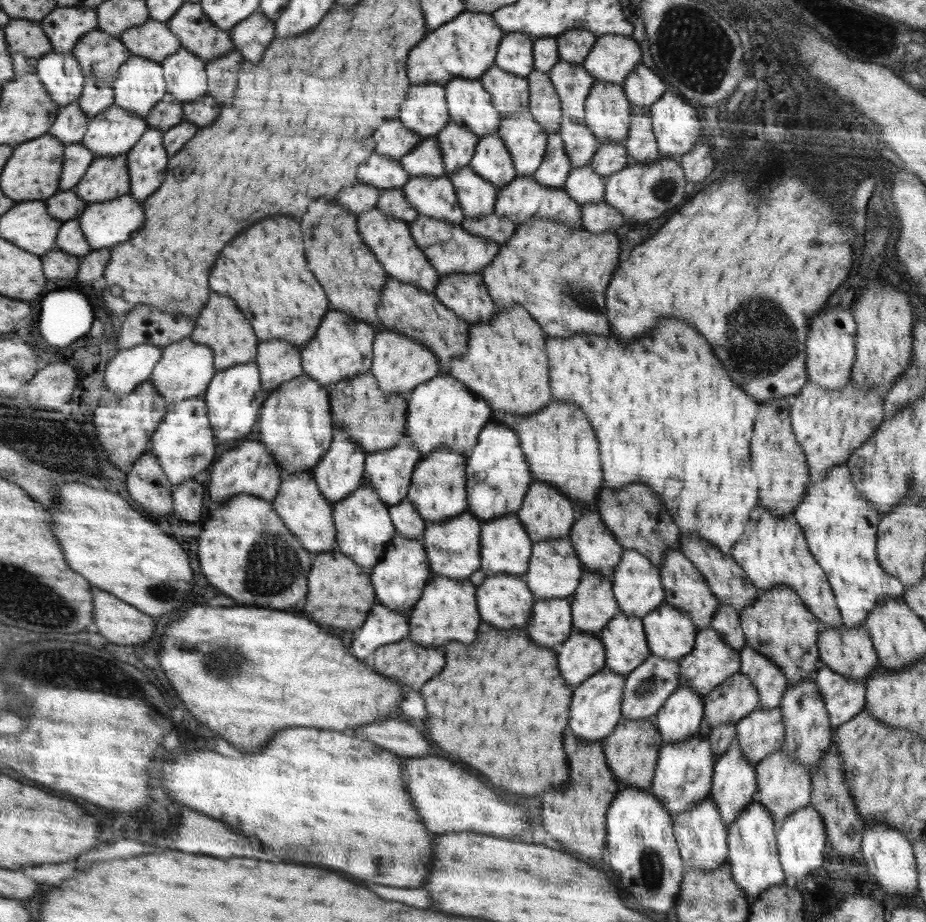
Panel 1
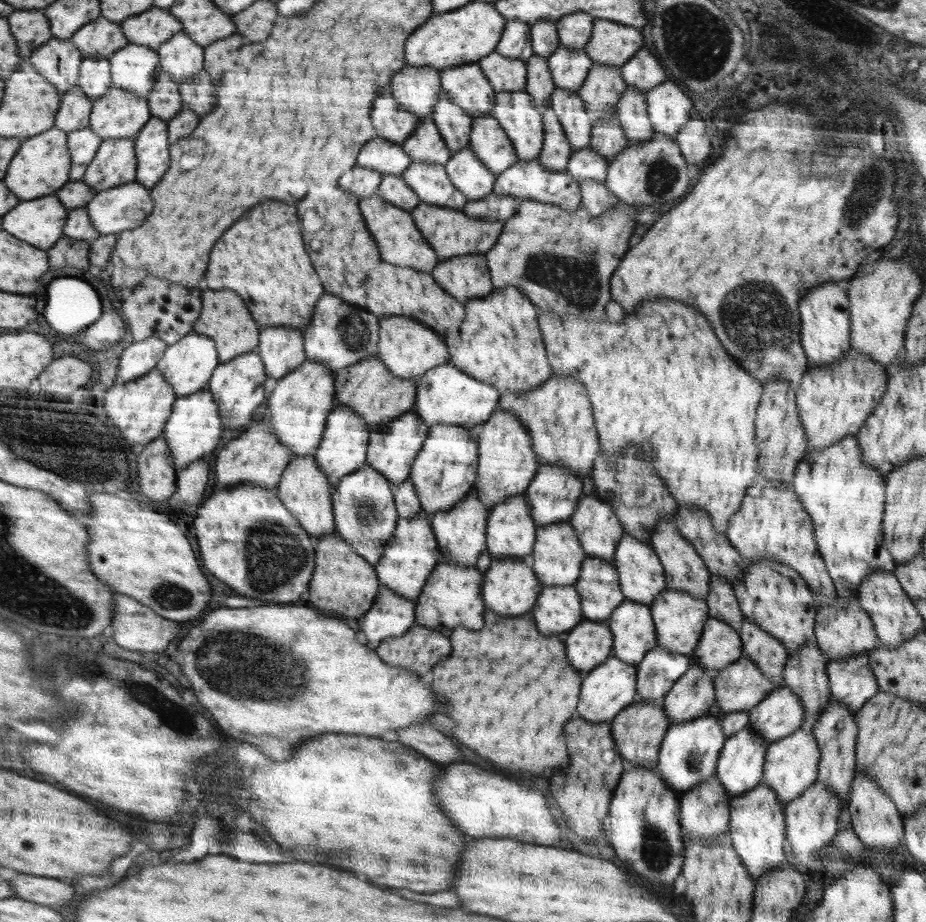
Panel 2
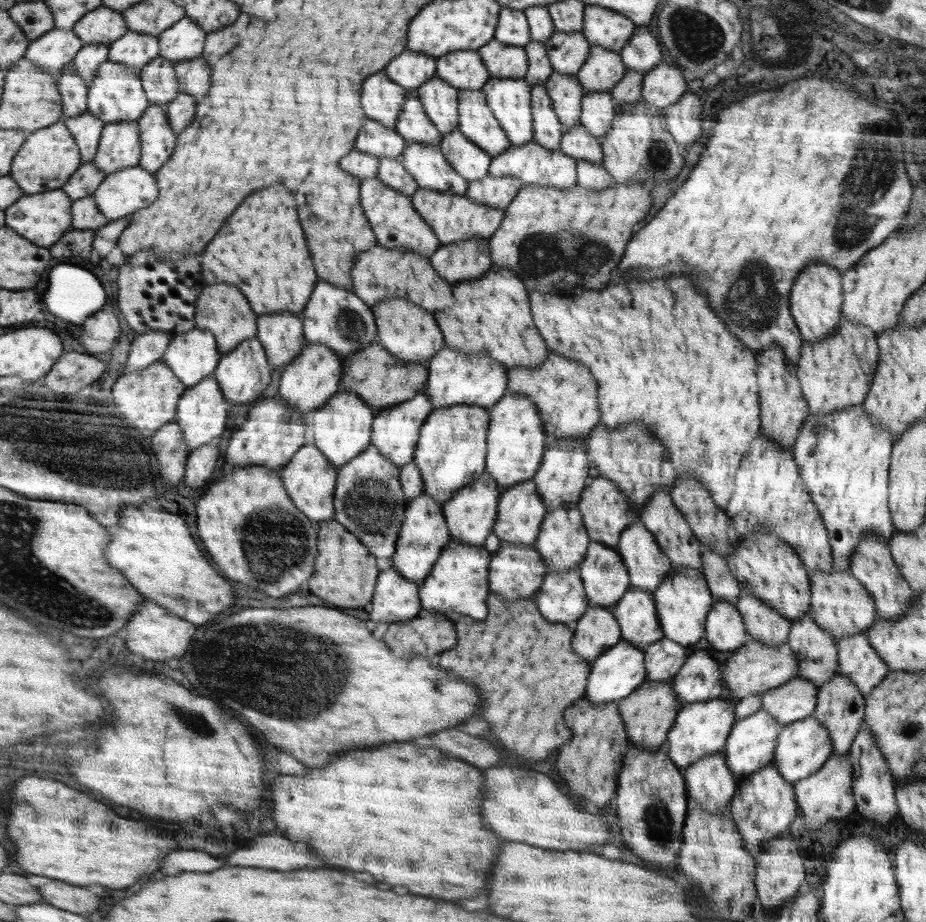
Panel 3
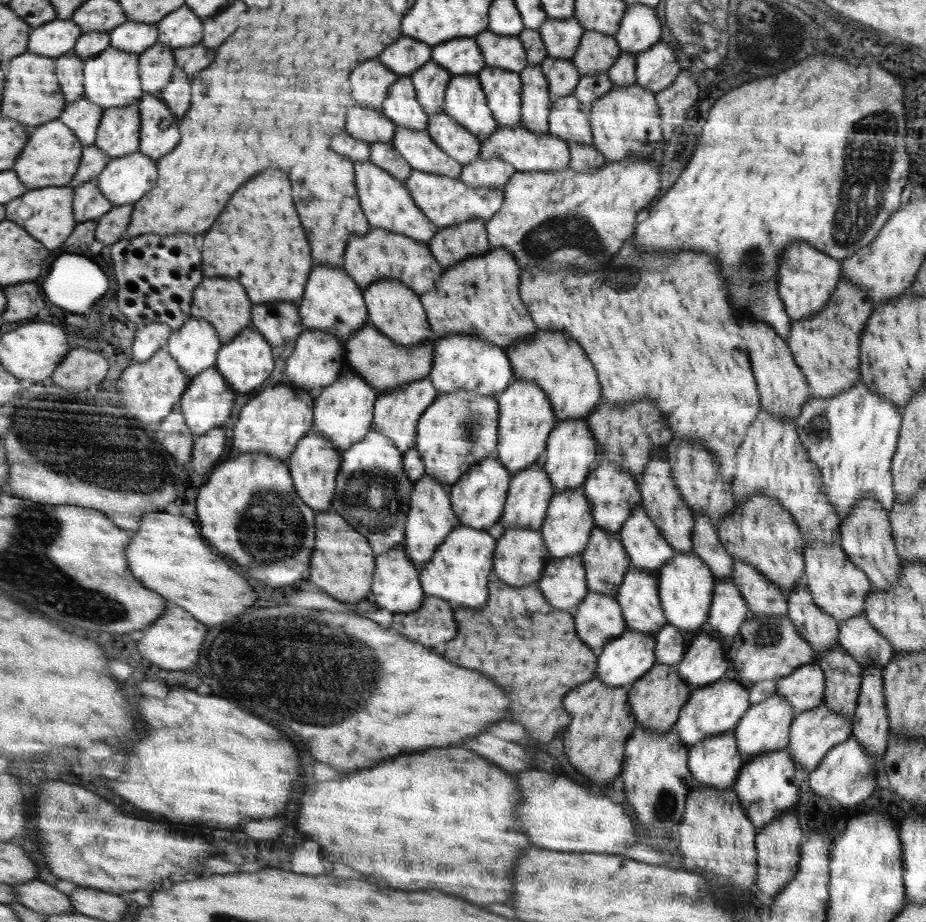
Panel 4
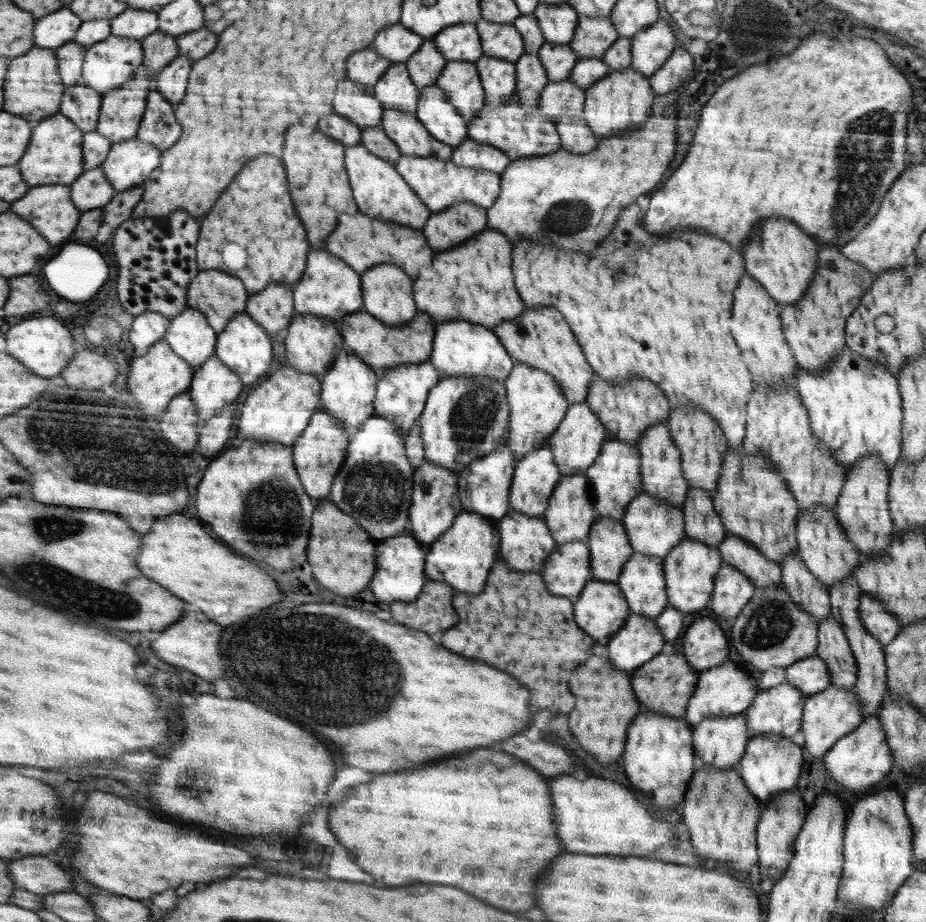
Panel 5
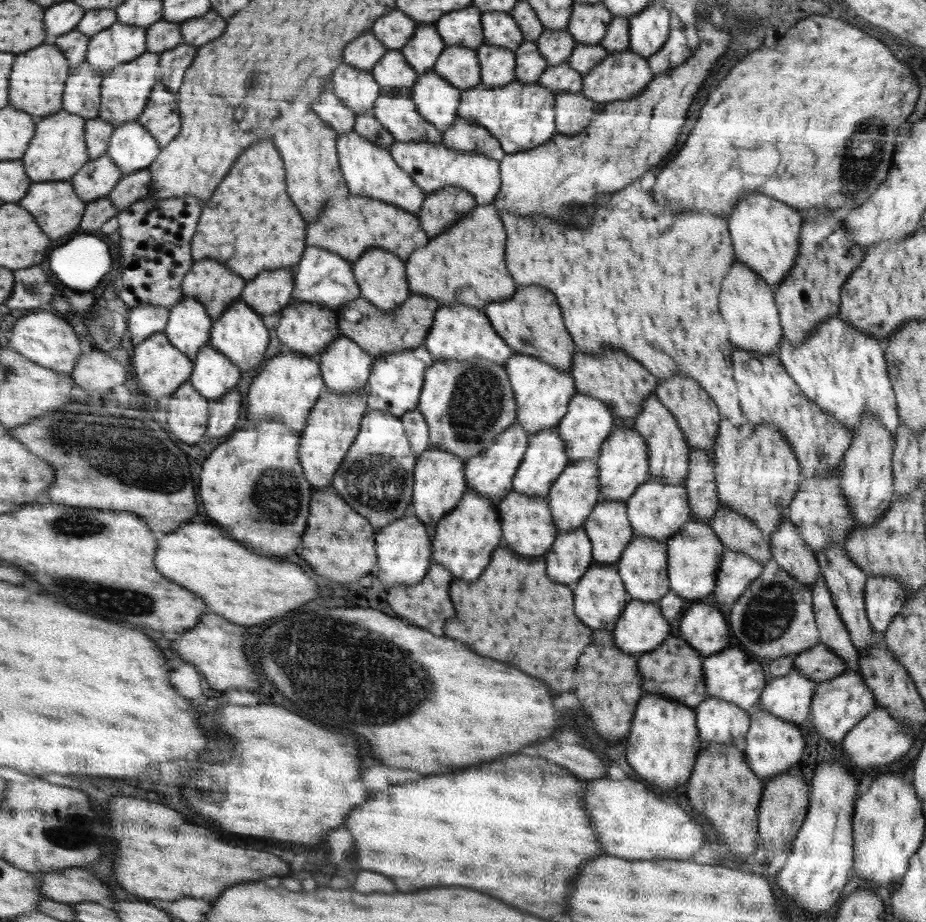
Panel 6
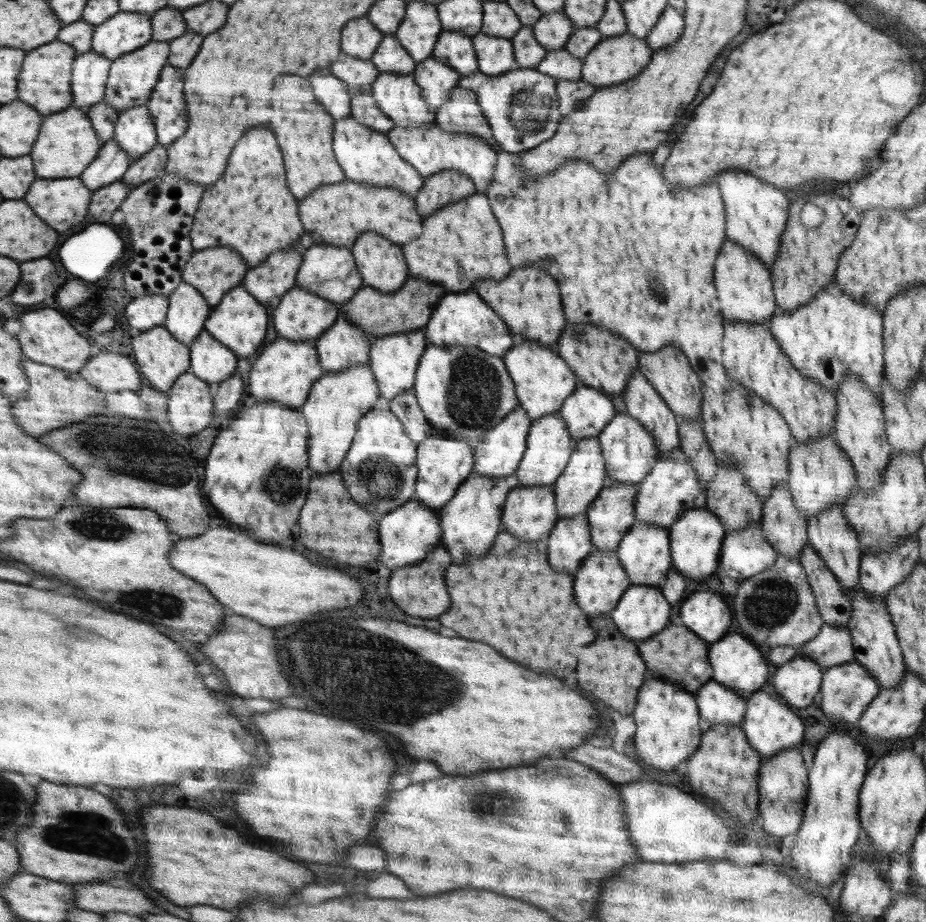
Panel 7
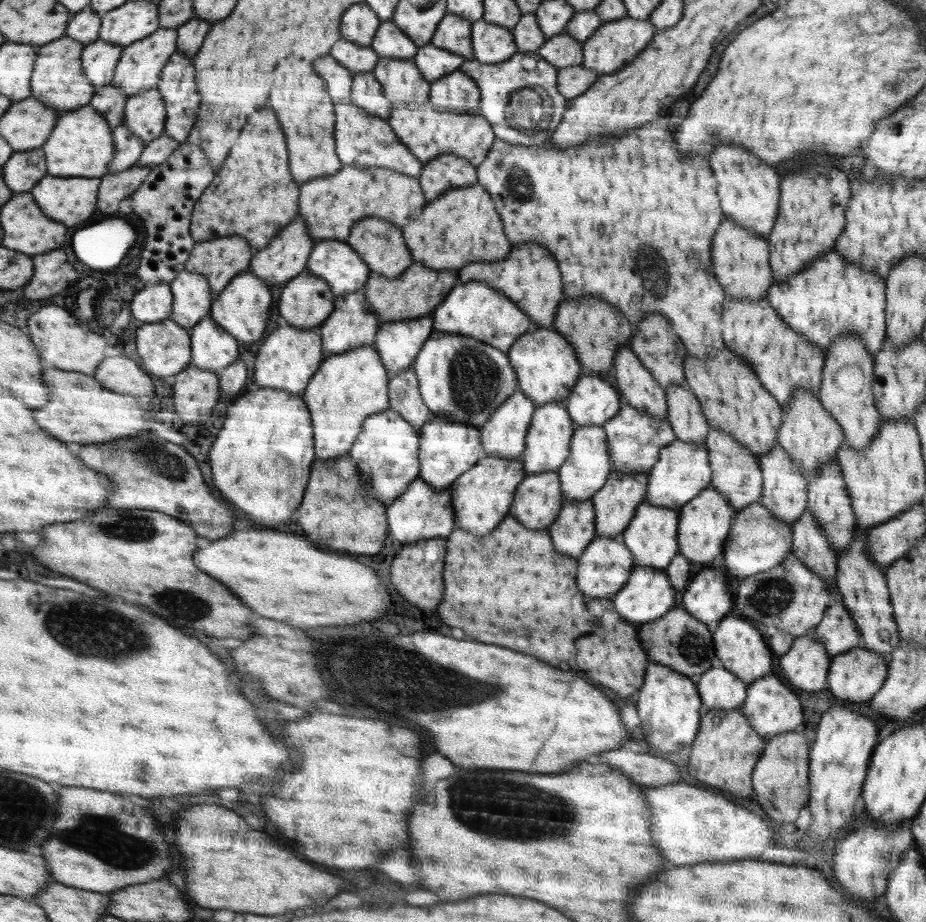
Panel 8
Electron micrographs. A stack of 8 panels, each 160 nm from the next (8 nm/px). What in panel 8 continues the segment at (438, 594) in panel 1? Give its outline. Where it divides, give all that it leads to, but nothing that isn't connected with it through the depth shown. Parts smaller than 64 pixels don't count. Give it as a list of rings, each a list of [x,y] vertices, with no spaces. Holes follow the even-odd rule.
[[[487,454],[470,471],[460,475],[449,490],[454,501],[456,529],[468,530],[476,536],[484,536],[499,526],[510,512],[515,500],[515,491],[526,478],[522,456],[516,459],[499,459]]]

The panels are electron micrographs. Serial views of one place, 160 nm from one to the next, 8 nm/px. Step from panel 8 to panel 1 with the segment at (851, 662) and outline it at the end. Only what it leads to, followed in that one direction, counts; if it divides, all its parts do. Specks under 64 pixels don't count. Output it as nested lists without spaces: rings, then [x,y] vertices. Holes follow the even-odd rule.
[[[783,747],[771,752],[754,767],[757,782],[756,799],[768,809],[770,816],[778,825],[795,810],[805,807],[811,801],[811,778],[807,768],[796,759],[789,759]]]

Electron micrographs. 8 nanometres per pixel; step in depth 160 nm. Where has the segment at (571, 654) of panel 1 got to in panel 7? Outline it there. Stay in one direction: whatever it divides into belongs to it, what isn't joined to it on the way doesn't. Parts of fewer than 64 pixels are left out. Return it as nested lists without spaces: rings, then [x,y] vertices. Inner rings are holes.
[[[594,548],[576,574],[576,600],[580,600],[580,608],[588,614],[610,614],[619,606],[620,599],[631,585],[617,552],[598,552]]]

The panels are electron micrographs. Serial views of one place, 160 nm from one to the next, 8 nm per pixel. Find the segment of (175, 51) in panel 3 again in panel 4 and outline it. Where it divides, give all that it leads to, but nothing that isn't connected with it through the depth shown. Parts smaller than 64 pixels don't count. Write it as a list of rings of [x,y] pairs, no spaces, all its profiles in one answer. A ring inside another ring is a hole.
[[[186,4],[168,14],[156,27],[158,42],[171,50],[198,44],[203,39],[203,20]]]

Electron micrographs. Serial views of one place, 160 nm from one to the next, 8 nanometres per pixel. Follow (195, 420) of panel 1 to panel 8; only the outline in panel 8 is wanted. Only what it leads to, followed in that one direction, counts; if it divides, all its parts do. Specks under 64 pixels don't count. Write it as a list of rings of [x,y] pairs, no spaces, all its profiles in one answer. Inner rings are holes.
[[[211,316],[192,328],[192,364],[218,372],[238,358],[238,344]]]

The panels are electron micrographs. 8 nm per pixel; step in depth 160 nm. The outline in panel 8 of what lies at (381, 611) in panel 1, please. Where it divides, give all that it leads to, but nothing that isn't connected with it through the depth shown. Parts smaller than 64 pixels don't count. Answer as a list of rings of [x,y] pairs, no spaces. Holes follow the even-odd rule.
[[[418,479],[410,484],[410,487],[392,503],[387,510],[388,532],[392,534],[394,546],[392,550],[398,554],[407,544],[419,543],[420,540],[439,539],[451,534],[456,529],[455,509],[451,491],[437,491],[427,481]]]

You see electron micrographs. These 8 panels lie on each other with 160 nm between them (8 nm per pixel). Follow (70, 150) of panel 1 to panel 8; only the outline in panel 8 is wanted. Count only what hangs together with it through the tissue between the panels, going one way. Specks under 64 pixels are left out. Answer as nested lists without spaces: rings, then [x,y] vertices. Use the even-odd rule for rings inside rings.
[[[100,39],[83,45],[81,54],[82,72],[90,80],[94,92],[112,82],[116,66],[120,61],[123,48],[117,44]]]

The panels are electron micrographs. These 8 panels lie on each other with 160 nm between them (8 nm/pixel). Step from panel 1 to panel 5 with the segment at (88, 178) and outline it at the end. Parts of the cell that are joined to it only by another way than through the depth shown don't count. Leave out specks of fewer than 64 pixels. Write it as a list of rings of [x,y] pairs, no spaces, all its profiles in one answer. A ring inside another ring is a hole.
[[[141,66],[136,71],[135,78],[130,80],[130,82],[122,84],[115,91],[106,92],[106,94],[102,95],[96,132],[111,140],[111,144],[136,138],[140,124],[143,122],[143,115],[146,114],[147,97],[152,89],[148,72],[146,72],[146,68]]]

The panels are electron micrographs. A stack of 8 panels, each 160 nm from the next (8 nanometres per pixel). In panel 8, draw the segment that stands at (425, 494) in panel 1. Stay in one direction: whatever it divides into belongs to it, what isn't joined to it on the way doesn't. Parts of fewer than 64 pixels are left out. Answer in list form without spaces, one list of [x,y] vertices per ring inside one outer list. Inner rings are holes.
[[[439,330],[428,348],[415,360],[414,371],[419,380],[419,391],[432,417],[460,421],[481,428],[516,390],[519,379],[510,357],[503,349],[494,348],[470,336],[456,336]]]

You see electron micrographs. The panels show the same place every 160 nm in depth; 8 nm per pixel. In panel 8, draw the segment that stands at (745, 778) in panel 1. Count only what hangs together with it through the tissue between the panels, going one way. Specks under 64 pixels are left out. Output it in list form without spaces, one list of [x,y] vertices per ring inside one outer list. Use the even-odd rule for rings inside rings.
[[[810,630],[794,639],[788,652],[780,657],[780,668],[783,670],[784,680],[796,692],[814,692],[826,688],[831,659],[824,645],[815,637],[814,630]]]

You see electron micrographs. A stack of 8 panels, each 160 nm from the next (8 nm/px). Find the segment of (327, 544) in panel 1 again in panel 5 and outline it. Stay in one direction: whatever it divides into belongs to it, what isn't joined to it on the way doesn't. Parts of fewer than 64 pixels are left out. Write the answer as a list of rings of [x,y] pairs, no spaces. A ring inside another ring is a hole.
[[[320,409],[320,412],[316,412],[316,416],[311,417],[312,424],[308,423],[308,432],[304,432],[304,436],[300,435],[297,442],[291,447],[296,450],[294,452],[295,468],[298,470],[304,490],[308,496],[318,500],[318,498],[324,498],[331,490],[330,486],[344,460],[344,454],[347,454],[346,446],[349,444],[346,438],[348,438],[349,432],[343,427],[340,420],[324,409]]]

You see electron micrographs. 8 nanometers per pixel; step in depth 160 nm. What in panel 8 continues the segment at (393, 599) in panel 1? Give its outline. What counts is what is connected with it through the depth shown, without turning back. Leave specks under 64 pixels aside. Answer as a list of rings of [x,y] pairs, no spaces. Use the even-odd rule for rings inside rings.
[[[431,417],[420,429],[420,479],[427,481],[437,491],[450,488],[451,484],[470,471],[482,460],[486,452],[483,449],[481,429],[474,425],[453,421],[442,417]]]

